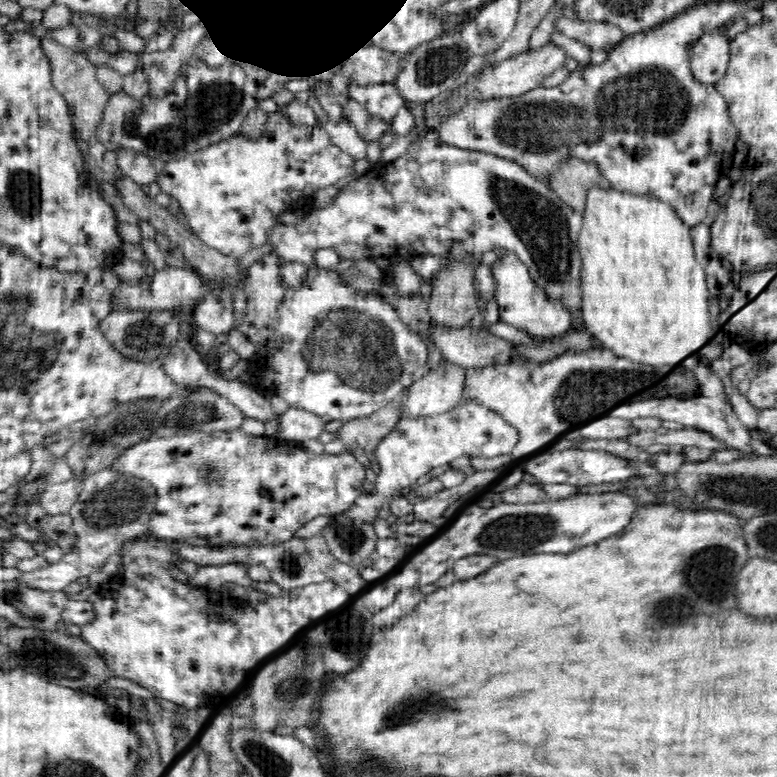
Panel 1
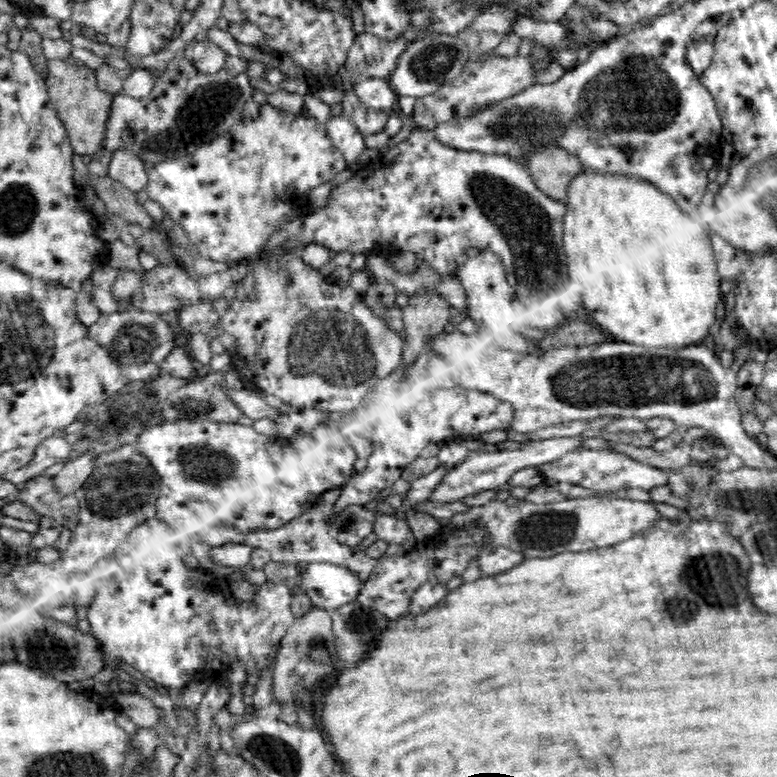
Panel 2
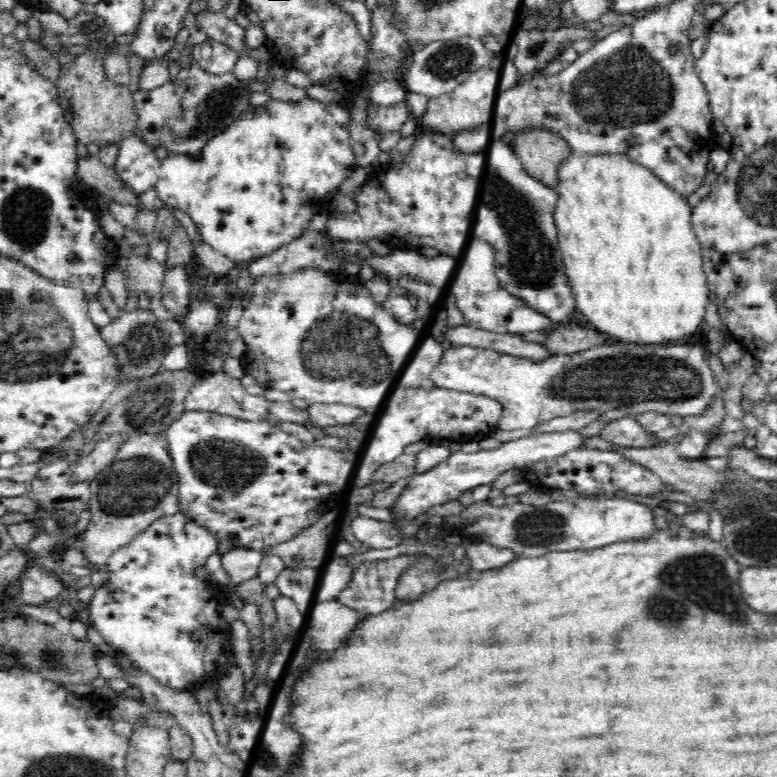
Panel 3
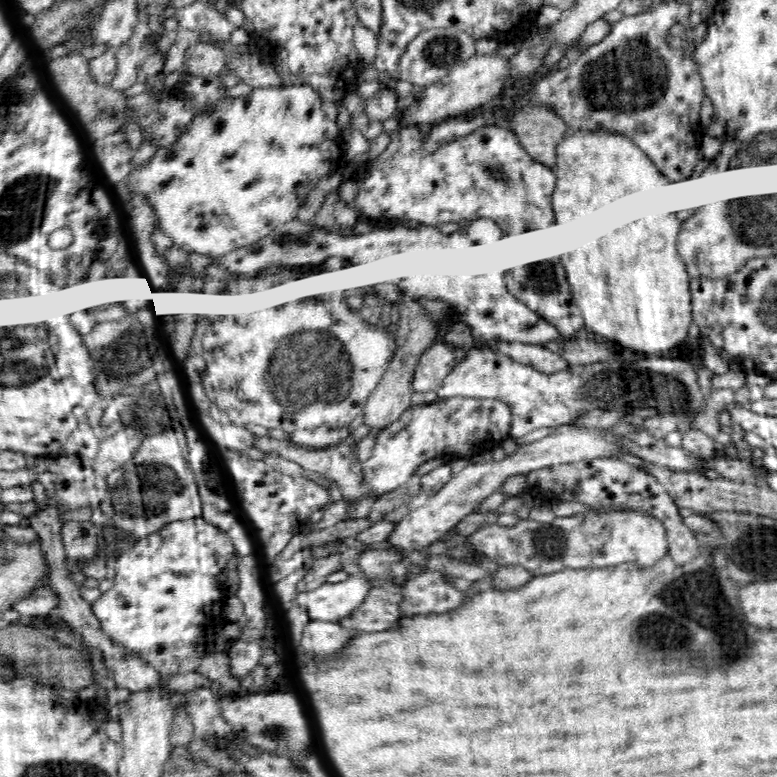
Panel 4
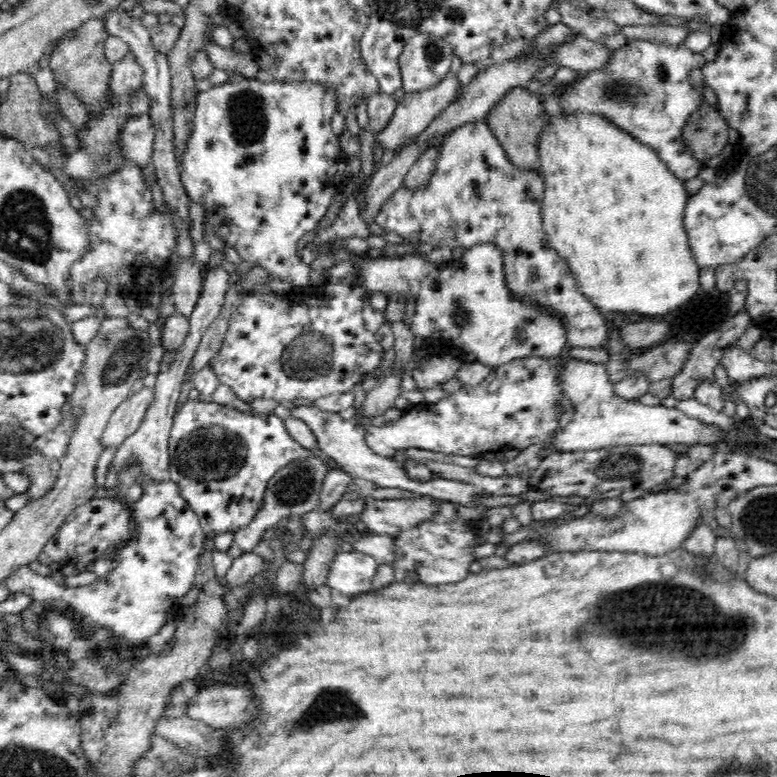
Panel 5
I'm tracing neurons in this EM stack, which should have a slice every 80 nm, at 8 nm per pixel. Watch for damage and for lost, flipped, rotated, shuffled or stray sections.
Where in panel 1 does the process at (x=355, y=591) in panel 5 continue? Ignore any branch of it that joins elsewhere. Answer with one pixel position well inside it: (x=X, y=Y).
(x=177, y=644)

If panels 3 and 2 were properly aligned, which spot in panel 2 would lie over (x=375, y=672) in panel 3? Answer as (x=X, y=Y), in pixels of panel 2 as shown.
(x=391, y=673)

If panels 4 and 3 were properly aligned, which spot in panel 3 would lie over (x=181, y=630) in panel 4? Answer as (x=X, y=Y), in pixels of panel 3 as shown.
(x=175, y=631)

